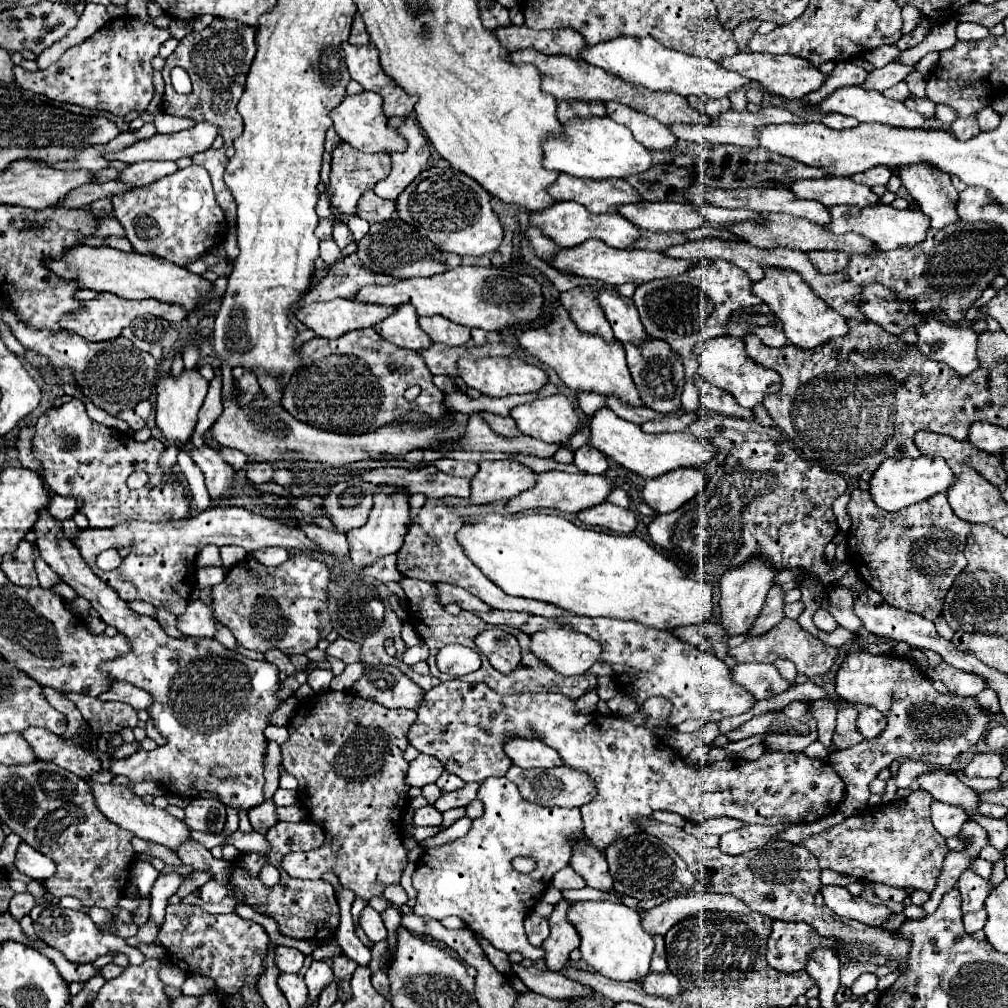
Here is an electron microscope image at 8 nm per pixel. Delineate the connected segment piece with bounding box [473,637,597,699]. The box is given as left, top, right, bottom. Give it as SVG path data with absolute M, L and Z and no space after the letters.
M521 637L519 641L521 641L521 663L519 663L519 667L515 667L507 675L501 675L485 659L485 663L481 665L481 669L473 673L473 681L483 681L489 687L493 687L497 693L525 693L525 691L529 691L529 693L541 693L541 691L555 691L555 693L569 695L571 699L579 699L583 693L587 693L593 687L597 687L597 677L595 675L583 673L583 675L575 675L575 677L565 677L565 675L557 673L555 669L551 669L549 665L545 665L541 659L537 659L531 653L531 639L529 637Z

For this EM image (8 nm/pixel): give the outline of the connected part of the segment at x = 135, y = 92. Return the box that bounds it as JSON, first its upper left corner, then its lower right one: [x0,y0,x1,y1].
[15,17,171,117]

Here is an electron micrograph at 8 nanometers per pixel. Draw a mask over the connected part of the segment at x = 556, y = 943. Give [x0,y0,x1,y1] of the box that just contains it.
[543,899,581,971]

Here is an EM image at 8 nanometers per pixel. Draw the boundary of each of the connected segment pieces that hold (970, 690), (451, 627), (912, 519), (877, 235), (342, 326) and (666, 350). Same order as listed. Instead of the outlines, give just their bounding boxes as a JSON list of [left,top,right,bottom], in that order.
[[927,662,989,697],[399,579,491,681],[847,489,971,621],[825,205,931,251],[297,297,395,339],[623,337,685,413]]

